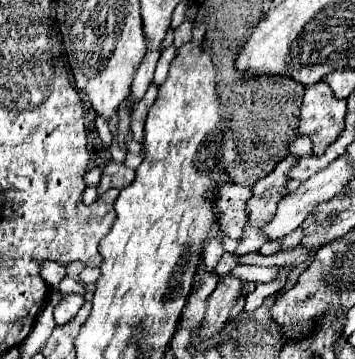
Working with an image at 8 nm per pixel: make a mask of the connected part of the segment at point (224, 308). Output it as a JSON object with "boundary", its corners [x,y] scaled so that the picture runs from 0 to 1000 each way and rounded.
{"boundary":[[[634,763],[628,774],[617,774],[606,813],[589,825],[589,875],[577,875],[577,908],[566,914],[566,930],[600,936],[628,914],[634,891],[645,886],[651,858],[685,825],[690,791],[696,786],[651,763]]]}

